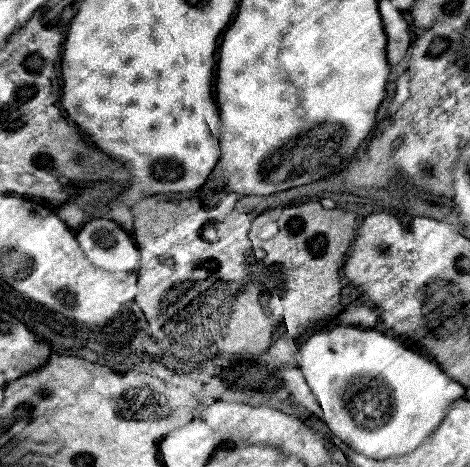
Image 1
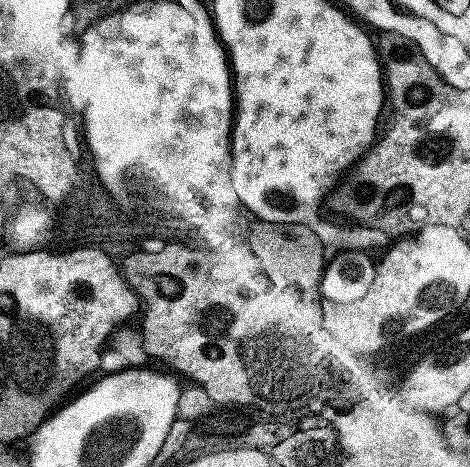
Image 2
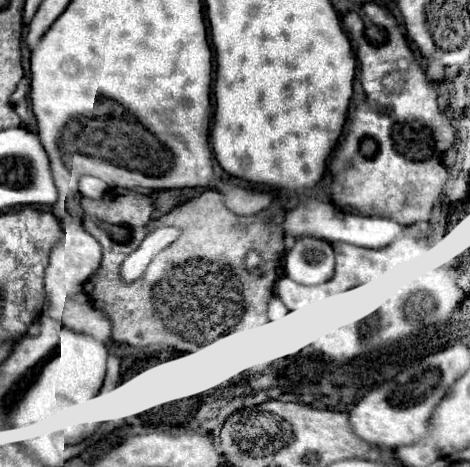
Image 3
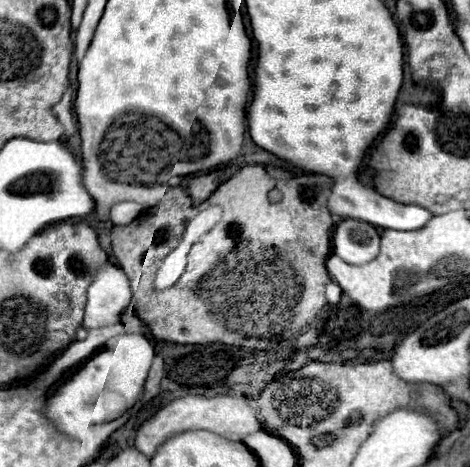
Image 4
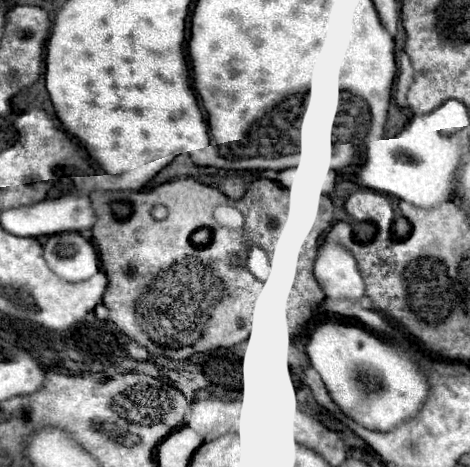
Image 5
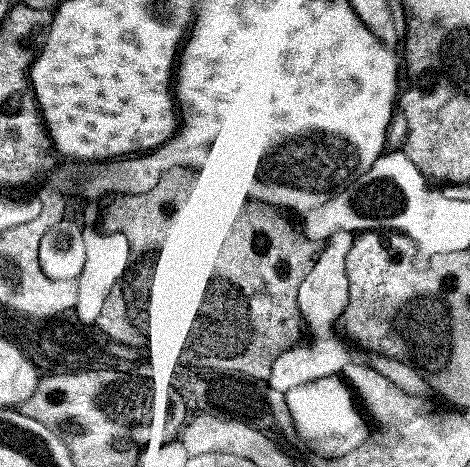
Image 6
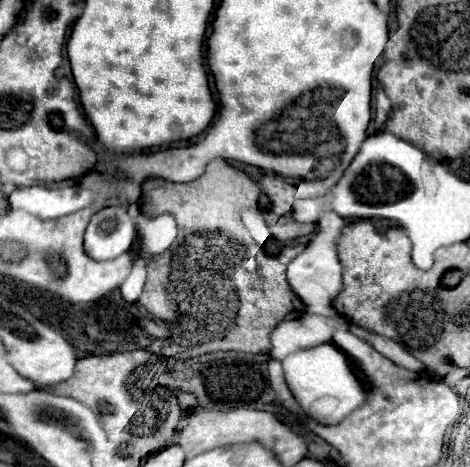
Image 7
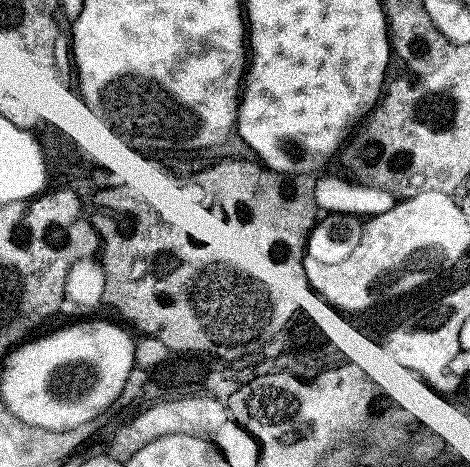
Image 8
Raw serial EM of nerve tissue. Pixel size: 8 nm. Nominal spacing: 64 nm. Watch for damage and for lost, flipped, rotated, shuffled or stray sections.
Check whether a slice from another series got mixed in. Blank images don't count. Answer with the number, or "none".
none

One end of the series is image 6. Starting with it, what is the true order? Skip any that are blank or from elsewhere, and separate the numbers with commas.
6, 7, 3, 4, 5, 8, 2, 1

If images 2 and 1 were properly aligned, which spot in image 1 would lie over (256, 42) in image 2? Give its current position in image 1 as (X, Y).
(193, 23)

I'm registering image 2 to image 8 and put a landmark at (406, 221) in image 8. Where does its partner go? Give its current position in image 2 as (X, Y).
(412, 255)

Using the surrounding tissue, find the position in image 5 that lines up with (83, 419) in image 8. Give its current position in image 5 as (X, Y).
(365, 423)

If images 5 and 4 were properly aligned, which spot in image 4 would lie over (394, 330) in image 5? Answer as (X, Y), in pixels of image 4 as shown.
(64, 358)

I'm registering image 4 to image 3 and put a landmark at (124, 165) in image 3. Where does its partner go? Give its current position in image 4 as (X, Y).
(157, 179)

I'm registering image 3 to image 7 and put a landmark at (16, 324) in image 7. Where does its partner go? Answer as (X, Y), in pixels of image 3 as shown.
(413, 388)

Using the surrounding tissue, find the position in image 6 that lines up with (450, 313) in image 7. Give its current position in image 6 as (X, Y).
(455, 322)

